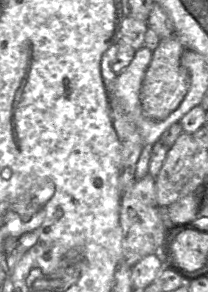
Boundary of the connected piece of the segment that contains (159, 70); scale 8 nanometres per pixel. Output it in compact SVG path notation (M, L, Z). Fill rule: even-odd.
M173 34L162 39L153 51L140 91L140 102L145 117L154 121L162 121L175 111L183 101L190 87L189 73L181 64L181 56L184 50L183 44Z

